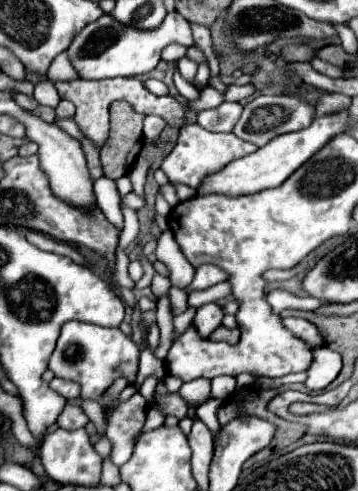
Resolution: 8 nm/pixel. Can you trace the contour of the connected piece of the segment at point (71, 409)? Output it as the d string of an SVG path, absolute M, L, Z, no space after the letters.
M66 404L66 406L64 406L64 410L60 412L58 420L56 420L56 424L58 424L60 428L64 428L64 430L84 428L84 426L86 426L86 422L88 422L86 414L84 414L78 406L74 406L74 404Z

